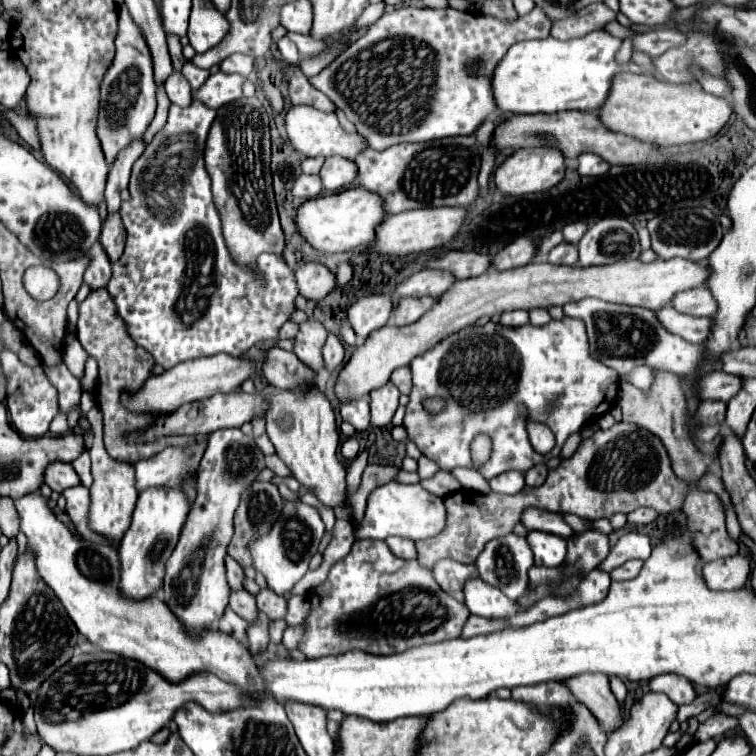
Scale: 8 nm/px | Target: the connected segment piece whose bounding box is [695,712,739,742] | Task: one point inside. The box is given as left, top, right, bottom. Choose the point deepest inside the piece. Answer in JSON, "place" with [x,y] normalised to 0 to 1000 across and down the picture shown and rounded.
{"place":[950,958]}

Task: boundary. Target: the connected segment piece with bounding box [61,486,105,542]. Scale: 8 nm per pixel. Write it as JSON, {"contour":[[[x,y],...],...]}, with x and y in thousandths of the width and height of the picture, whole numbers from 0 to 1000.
{"contour":[[[97,643],[97,646],[89,646],[81,651],[89,661],[89,680],[91,685],[97,688],[97,693],[102,696],[104,706],[115,714],[123,714],[123,717],[139,717],[134,709],[128,709],[126,704],[118,701],[115,696],[115,675],[118,675],[118,646],[112,643]]]}

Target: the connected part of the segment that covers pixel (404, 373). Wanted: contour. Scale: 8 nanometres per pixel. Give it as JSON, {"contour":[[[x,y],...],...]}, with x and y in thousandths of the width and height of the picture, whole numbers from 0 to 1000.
{"contour":[[[533,484],[533,487],[522,489],[517,495],[515,505],[520,505],[528,513],[530,521],[541,521],[544,519],[544,489],[541,489],[541,484]]]}

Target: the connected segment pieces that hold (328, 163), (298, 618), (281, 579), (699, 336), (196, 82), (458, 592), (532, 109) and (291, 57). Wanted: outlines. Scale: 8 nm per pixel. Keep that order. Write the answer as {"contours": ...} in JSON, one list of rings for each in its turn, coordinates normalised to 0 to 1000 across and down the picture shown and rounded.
{"contours":[[[[448,206],[433,209],[422,233],[430,251],[454,251],[456,243],[464,243],[470,238],[472,217]]],[[[385,788],[380,794],[380,812],[377,812],[380,828],[396,828],[403,820],[406,810],[409,810],[406,788]]],[[[374,659],[374,677],[369,680],[369,688],[358,696],[358,704],[332,714],[327,722],[337,757],[351,762],[353,775],[361,783],[377,786],[403,762],[403,757],[409,751],[409,741],[419,730],[427,704],[430,704],[430,693],[427,693],[419,672],[414,672],[398,661]]],[[[880,405],[866,413],[872,418],[872,426],[888,439],[901,447],[906,447],[914,455],[933,455],[940,447],[943,423],[940,421],[917,421],[909,415],[893,413],[893,407]]],[[[250,79],[245,82],[239,98],[247,103],[247,108],[253,111],[253,119],[255,119],[255,122],[261,122],[261,119],[271,111],[271,106],[276,103],[276,95],[274,95],[274,93],[266,93],[266,90],[255,87]]],[[[583,741],[573,751],[573,762],[597,791],[612,796],[612,772],[623,765],[631,765],[628,746],[607,746],[602,741]]],[[[800,40],[779,42],[769,50],[694,53],[679,58],[652,98],[652,127],[665,148],[679,151],[731,151],[745,146],[790,148],[806,122],[811,103],[824,93],[816,82],[821,53]]],[[[380,48],[369,53],[369,69],[372,69],[372,74],[380,82],[385,82],[385,85],[393,85],[396,82],[396,66],[393,66],[393,61]]]]}

